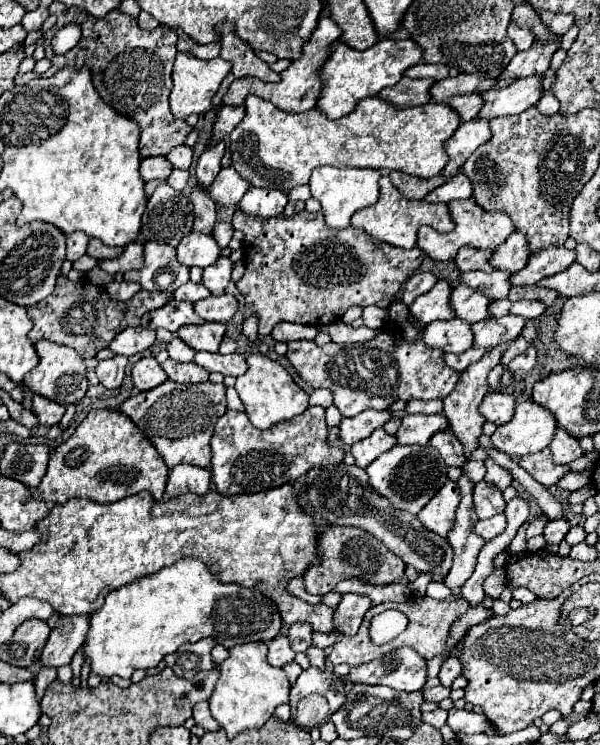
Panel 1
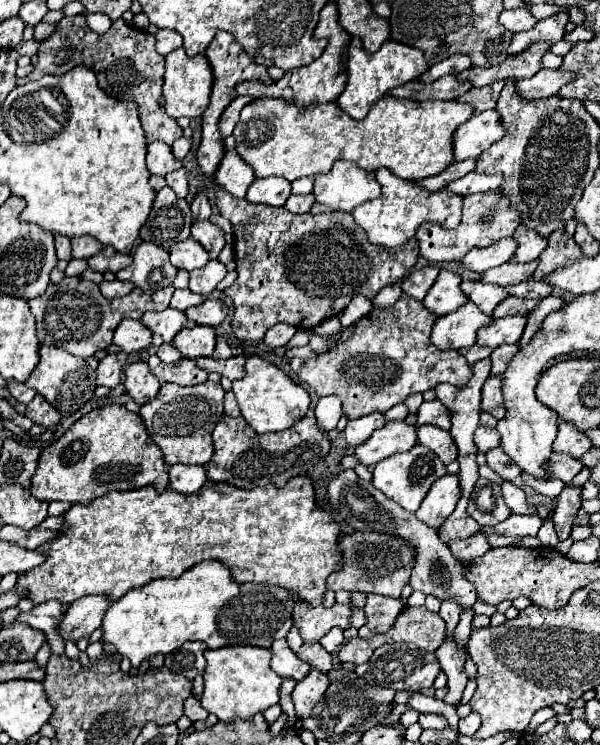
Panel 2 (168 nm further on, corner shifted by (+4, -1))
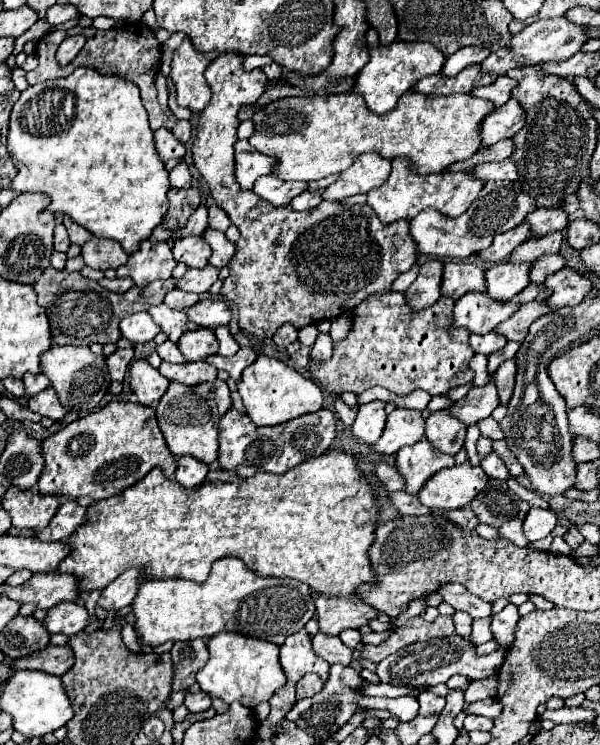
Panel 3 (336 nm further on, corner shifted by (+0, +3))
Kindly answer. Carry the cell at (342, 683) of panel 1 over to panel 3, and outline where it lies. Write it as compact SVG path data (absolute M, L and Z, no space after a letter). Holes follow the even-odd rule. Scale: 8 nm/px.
M306 674L298 684L296 684L296 696L298 698L310 698L314 694L318 694L322 690L324 682L320 676L314 676L314 674Z

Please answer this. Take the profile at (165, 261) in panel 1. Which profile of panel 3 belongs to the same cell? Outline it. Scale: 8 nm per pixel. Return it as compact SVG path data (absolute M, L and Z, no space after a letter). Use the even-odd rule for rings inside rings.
M144 240L140 248L134 254L130 254L126 266L130 270L130 278L134 280L134 284L146 286L158 278L170 278L176 262L166 242Z

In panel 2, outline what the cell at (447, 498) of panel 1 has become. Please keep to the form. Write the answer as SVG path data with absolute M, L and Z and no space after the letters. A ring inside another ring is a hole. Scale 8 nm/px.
M446 474L442 476L442 480L436 480L432 484L430 492L426 494L426 498L422 500L416 512L416 518L432 528L440 528L442 520L446 520L446 516L454 512L460 496L462 496L462 490L460 490L458 476Z

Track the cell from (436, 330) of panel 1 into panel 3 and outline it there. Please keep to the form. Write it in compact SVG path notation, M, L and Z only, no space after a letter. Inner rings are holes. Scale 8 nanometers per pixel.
M468 292L454 306L454 322L450 330L464 328L470 334L488 334L516 310L518 306L512 306L510 302L498 304L498 300L490 300L484 292Z

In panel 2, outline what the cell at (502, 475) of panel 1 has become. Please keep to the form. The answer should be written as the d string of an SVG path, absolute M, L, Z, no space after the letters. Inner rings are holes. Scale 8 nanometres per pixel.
M492 448L486 452L486 458L488 458L488 466L504 480L514 480L516 476L520 476L520 468L510 460L508 454L502 452L502 448Z

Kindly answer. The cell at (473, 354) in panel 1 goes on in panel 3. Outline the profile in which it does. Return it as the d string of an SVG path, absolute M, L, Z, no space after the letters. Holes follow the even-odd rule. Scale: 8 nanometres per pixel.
M494 332L490 334L484 334L484 336L470 336L470 346L476 354L484 354L484 356L490 356L492 352L498 352L500 348L504 348L508 340L504 336L498 336Z

